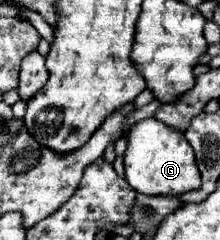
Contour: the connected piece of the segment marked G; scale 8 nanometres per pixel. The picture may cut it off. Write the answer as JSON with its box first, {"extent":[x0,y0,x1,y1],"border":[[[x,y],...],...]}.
{"extent":[125,118,201,196],"border":[[[155,118],[137,122],[129,134],[129,144],[125,152],[125,180],[131,188],[145,196],[181,196],[185,192],[201,188],[201,176],[195,164],[193,148],[185,142],[181,132],[173,132],[159,124]]]}

